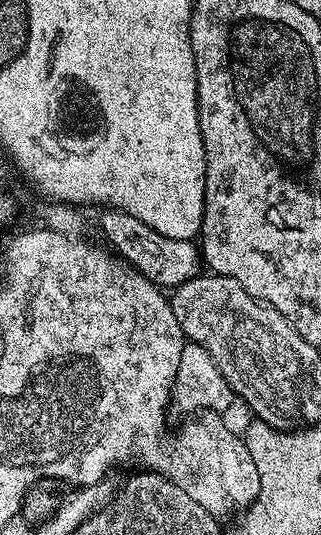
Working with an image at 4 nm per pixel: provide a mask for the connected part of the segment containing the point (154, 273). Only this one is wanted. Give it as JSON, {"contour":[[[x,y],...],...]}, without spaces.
{"contour":[[[107,207],[100,213],[103,214],[99,217],[99,229],[103,232],[104,239],[108,241],[106,244],[126,264],[141,275],[145,275],[145,279],[149,279],[153,284],[160,287],[174,287],[185,283],[200,272],[201,249],[194,240],[169,239],[153,231],[153,227],[145,227],[141,219],[133,219],[133,215],[120,209]]]}

